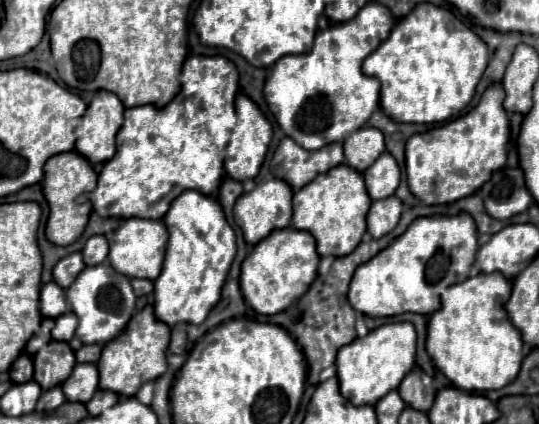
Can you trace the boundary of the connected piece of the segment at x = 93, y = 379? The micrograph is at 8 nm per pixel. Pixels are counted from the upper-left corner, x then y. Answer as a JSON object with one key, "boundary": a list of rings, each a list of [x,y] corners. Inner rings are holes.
{"boundary":[[[76,365],[72,375],[62,383],[62,391],[68,401],[88,403],[98,391],[98,369],[96,365]]]}

